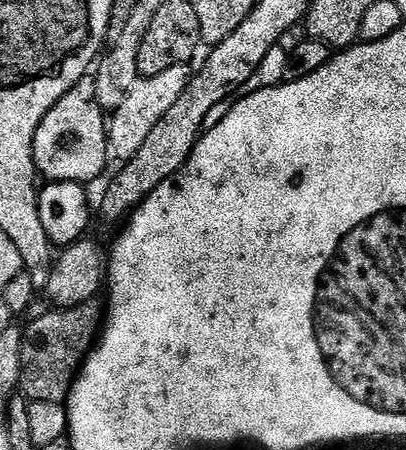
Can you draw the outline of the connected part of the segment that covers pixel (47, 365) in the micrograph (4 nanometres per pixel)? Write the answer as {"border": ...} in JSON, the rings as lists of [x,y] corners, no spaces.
{"border":[[[98,301],[81,303],[75,307],[59,307],[49,309],[43,315],[38,315],[30,324],[25,324],[22,347],[22,364],[20,365],[20,377],[17,390],[25,395],[30,403],[48,401],[49,403],[65,404],[70,397],[70,390],[74,388],[74,381],[86,356],[90,354],[104,323],[104,307]]]}

